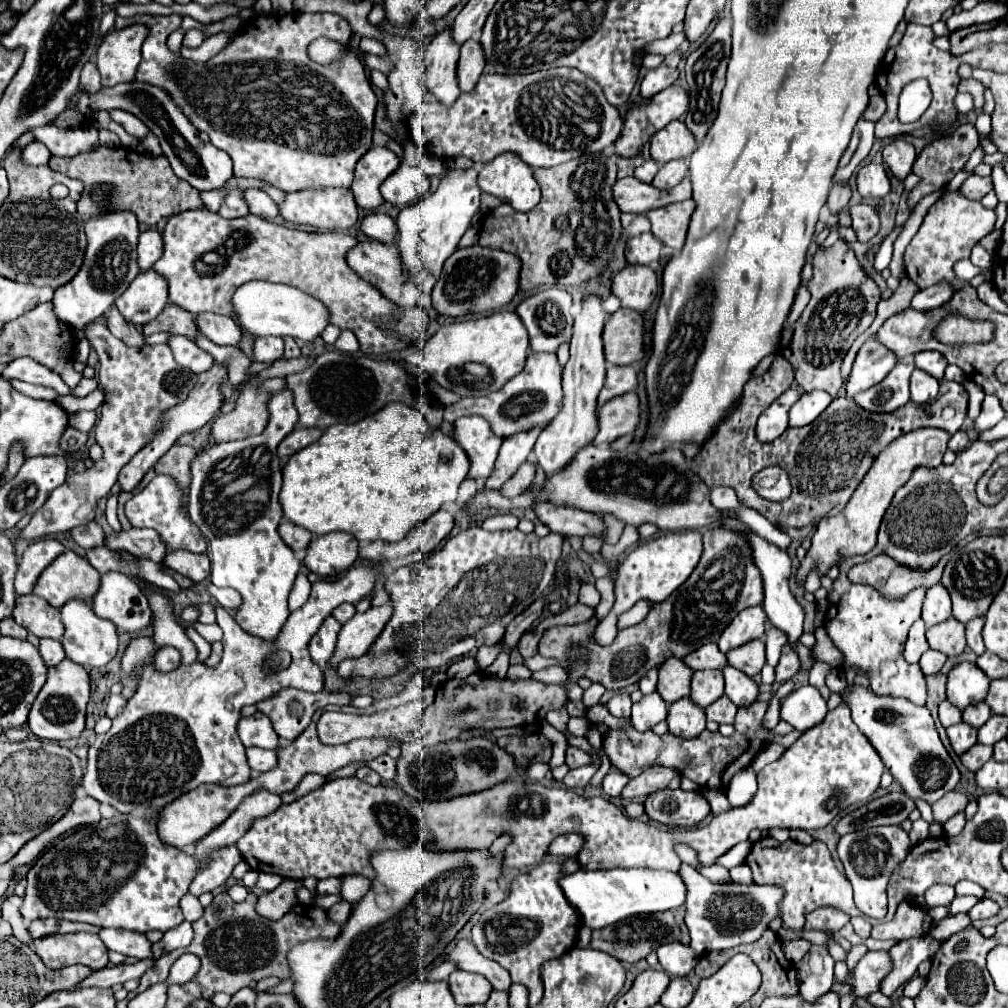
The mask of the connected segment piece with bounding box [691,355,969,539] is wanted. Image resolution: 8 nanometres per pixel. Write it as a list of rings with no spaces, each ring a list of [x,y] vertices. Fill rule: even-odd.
[[[775,355],[775,361],[771,369],[763,377],[753,377],[749,385],[745,385],[743,399],[737,403],[725,421],[717,427],[717,431],[705,441],[699,455],[693,459],[691,469],[705,481],[707,487],[731,487],[737,493],[737,499],[745,505],[761,513],[765,519],[769,519],[777,529],[789,533],[795,539],[803,539],[809,535],[809,531],[829,515],[835,515],[843,511],[849,497],[865,477],[867,469],[871,467],[873,459],[883,451],[893,439],[921,427],[939,427],[949,431],[951,435],[957,433],[967,417],[967,391],[961,383],[955,381],[941,381],[939,395],[923,405],[917,405],[909,401],[901,409],[897,409],[891,415],[873,415],[865,413],[863,409],[857,409],[857,405],[851,399],[837,397],[827,409],[827,415],[821,415],[819,421],[801,427],[801,429],[787,429],[779,439],[773,443],[761,443],[755,437],[755,393],[773,393],[773,389],[787,389],[789,373],[793,373],[793,367],[785,357]],[[781,465],[793,485],[793,493],[783,503],[771,503],[763,501],[751,487],[753,473],[771,467]]]

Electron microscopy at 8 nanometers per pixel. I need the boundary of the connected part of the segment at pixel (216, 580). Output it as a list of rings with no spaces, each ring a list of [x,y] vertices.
[[[289,389],[269,399],[269,413],[269,425],[261,435],[217,443],[197,453],[191,463],[187,513],[203,537],[209,539],[211,583],[241,593],[243,603],[235,615],[237,625],[249,635],[275,641],[277,631],[283,629],[289,617],[287,597],[299,571],[299,559],[277,533],[283,517],[279,505],[281,467],[277,445],[297,423],[297,409]]]

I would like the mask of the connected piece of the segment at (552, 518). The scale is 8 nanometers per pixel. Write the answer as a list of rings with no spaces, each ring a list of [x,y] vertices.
[[[545,501],[545,505],[533,505],[533,511],[543,525],[565,537],[587,537],[599,535],[603,531],[603,521],[589,511],[567,505],[549,505],[549,501]]]

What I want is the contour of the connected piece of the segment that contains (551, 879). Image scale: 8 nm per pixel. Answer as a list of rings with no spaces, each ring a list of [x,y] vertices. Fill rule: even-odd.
[[[561,863],[535,865],[529,873],[515,877],[511,883],[509,897],[503,903],[487,909],[485,915],[481,915],[473,927],[473,943],[479,949],[479,953],[503,965],[511,973],[513,983],[523,983],[525,987],[529,987],[529,1007],[537,1005],[543,997],[543,985],[539,979],[541,965],[549,959],[561,957],[567,949],[571,949],[575,945],[575,937],[579,931],[579,917],[575,909],[569,905],[569,901],[563,897],[561,887],[557,883],[559,877],[563,877]]]

